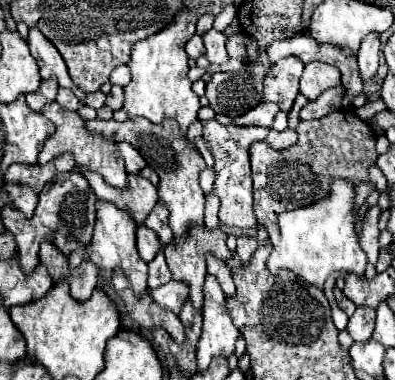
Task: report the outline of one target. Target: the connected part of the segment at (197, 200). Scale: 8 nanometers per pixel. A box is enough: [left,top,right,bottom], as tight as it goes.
[86,118,206,236]

